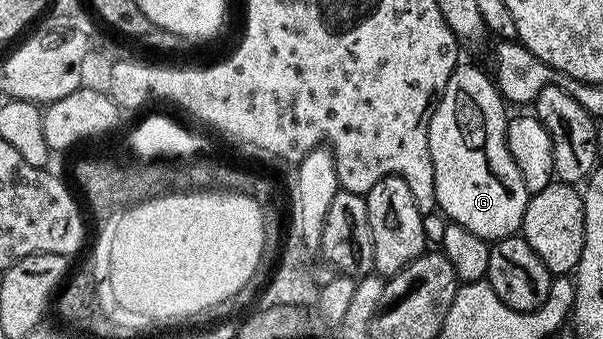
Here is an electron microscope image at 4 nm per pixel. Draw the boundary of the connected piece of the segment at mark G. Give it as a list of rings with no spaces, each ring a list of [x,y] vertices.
[[[459,64],[449,76],[428,126],[429,152],[435,173],[434,205],[440,206],[438,209],[444,219],[454,225],[469,228],[469,232],[481,236],[488,244],[494,244],[501,238],[513,237],[522,231],[529,197],[525,180],[521,180],[521,172],[517,164],[513,164],[513,156],[507,147],[509,113],[506,108],[505,99],[488,71],[486,74],[475,66]]]

